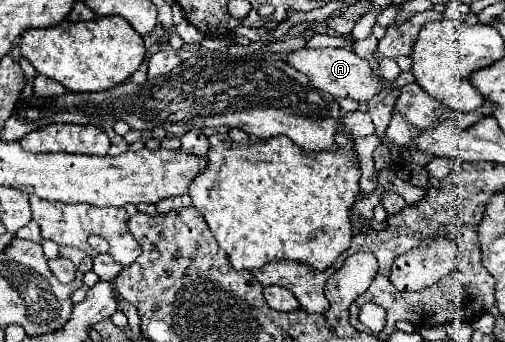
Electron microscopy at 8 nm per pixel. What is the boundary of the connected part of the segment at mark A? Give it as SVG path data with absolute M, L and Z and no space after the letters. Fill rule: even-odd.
M296 49L288 53L286 59L292 67L296 67L300 73L308 75L310 83L322 91L328 91L332 97L350 97L356 103L366 103L382 89L382 77L370 67L370 63L362 57L358 57L352 49Z

